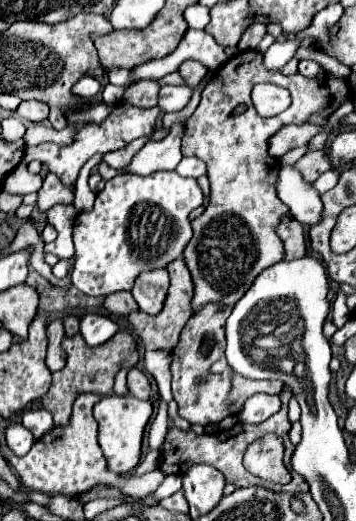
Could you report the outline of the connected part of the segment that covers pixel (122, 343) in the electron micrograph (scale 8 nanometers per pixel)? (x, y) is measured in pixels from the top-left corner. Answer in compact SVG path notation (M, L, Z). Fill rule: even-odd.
M116 332L114 338L104 342L102 346L90 348L80 333L74 336L65 336L62 342L62 350L68 354L66 366L58 372L52 374L52 384L50 390L42 396L42 406L52 414L54 426L66 426L72 416L72 402L80 392L96 392L96 394L110 394L112 384L114 384L114 374L124 366L132 368L138 362L138 352L136 352L136 340L134 336L126 332Z

